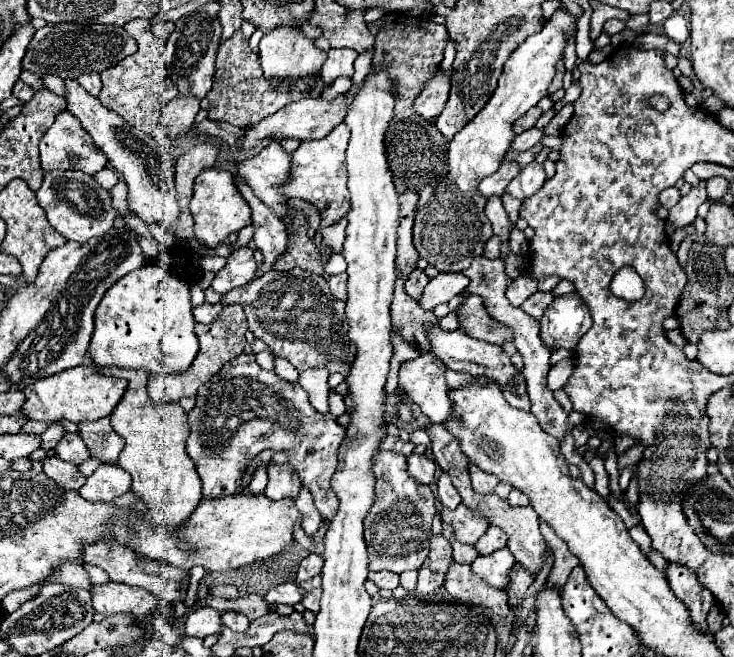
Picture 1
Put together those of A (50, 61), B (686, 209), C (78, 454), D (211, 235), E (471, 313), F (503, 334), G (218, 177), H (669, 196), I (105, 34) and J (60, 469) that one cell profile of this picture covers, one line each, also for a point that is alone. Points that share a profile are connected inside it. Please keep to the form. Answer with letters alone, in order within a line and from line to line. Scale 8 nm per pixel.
A I
B
C
D G
E F
H
J

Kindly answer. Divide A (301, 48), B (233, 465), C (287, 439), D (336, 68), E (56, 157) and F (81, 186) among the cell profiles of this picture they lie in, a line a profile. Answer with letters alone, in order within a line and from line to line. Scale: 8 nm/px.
A
B C
D
E
F

